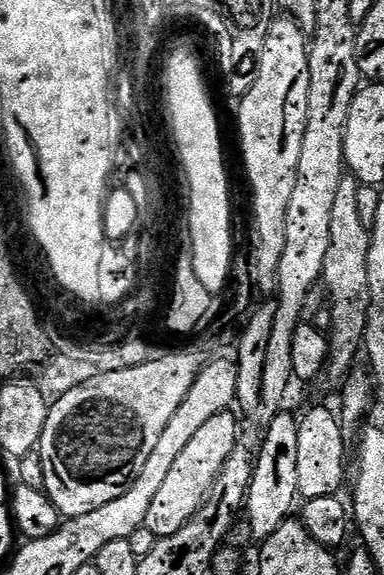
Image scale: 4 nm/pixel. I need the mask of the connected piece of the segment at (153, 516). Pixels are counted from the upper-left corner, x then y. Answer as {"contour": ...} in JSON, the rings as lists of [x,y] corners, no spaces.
{"contour":[[[232,410],[214,414],[214,418],[210,418],[210,422],[206,422],[206,426],[202,426],[202,430],[190,438],[186,450],[178,454],[178,462],[174,462],[174,467],[165,484],[158,490],[154,502],[150,502],[150,510],[144,519],[144,527],[150,530],[150,534],[157,538],[178,534],[178,530],[182,530],[182,526],[186,526],[186,522],[198,514],[220,471],[226,466],[226,458],[230,458],[234,446],[241,439],[240,424],[235,415],[237,413]]]}

